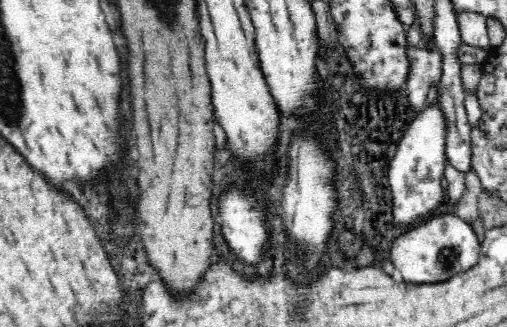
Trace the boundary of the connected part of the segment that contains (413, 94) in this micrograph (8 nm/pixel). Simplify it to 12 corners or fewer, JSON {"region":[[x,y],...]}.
{"region":[[413,48],[404,86],[421,110],[433,82],[441,77],[442,54]]}

